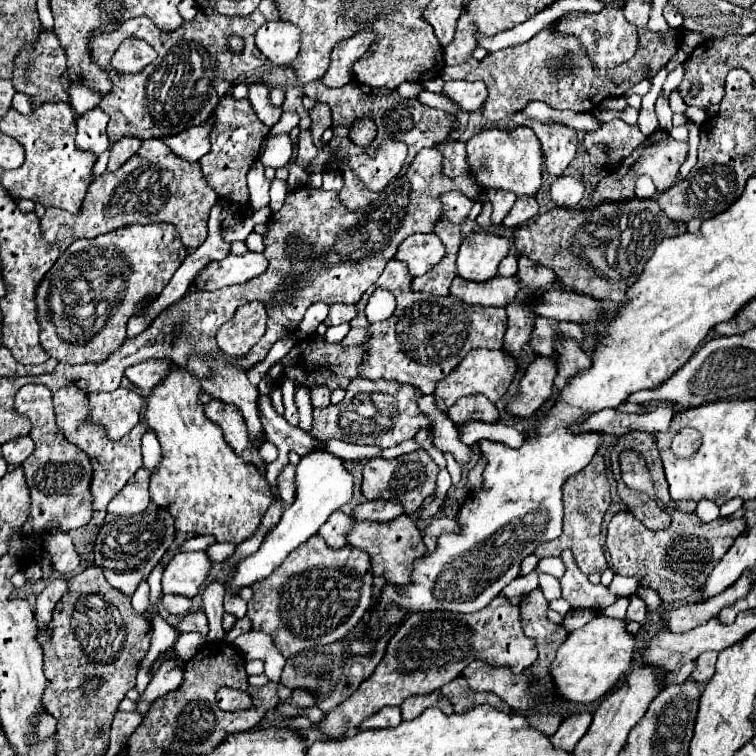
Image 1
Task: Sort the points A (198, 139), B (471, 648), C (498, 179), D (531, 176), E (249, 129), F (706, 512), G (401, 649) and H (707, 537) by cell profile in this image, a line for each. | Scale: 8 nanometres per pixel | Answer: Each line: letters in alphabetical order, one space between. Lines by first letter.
A
B G
C D
E
F
H

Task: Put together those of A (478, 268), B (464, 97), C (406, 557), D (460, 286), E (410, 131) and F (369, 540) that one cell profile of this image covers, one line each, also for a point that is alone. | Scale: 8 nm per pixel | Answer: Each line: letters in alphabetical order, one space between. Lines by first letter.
A
B
C F
D
E

